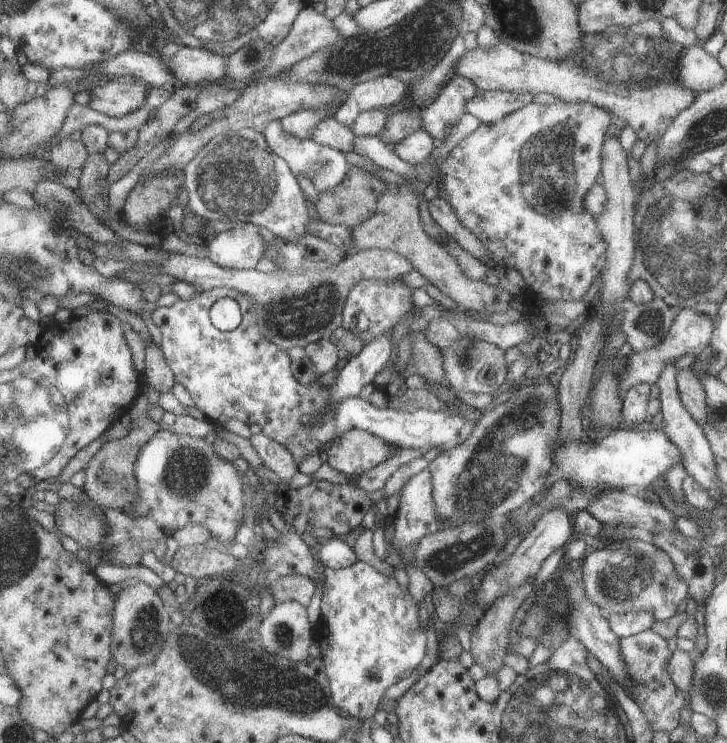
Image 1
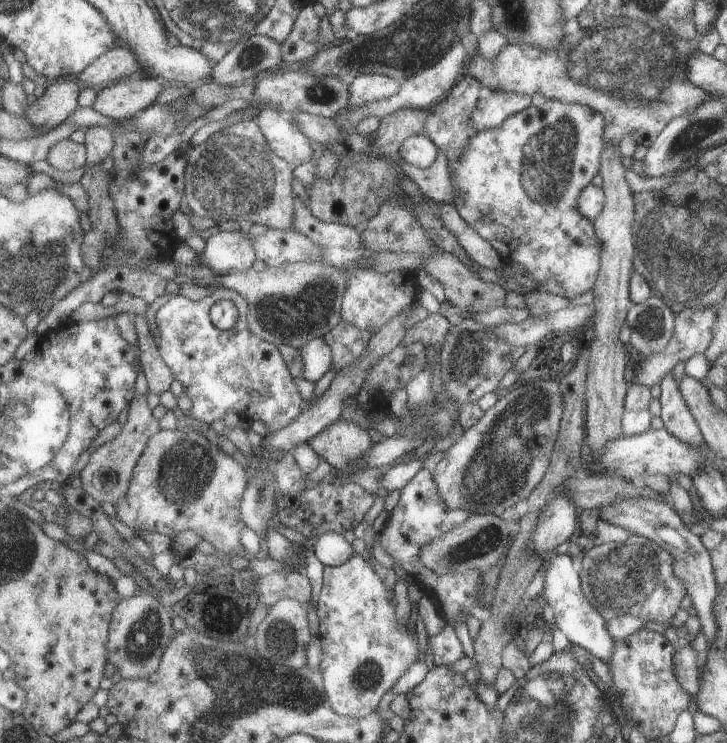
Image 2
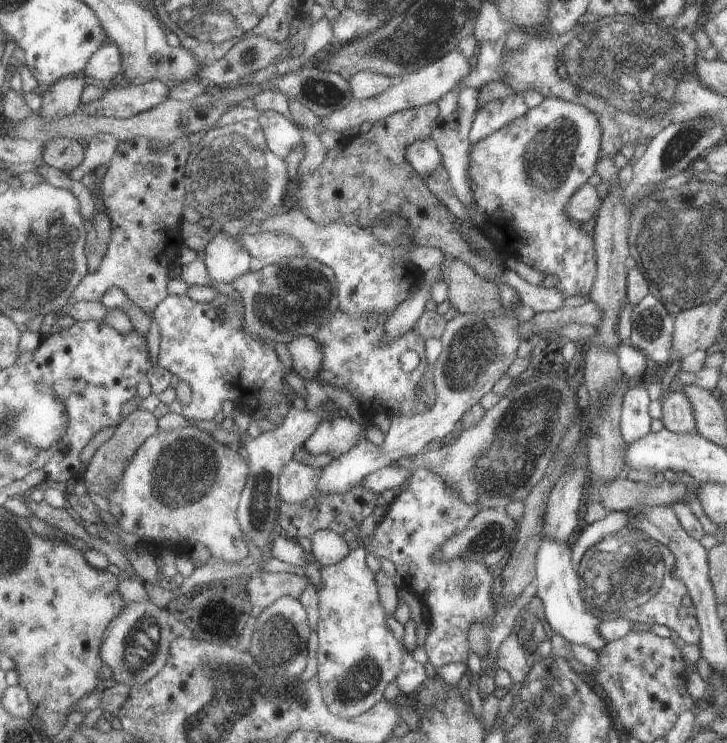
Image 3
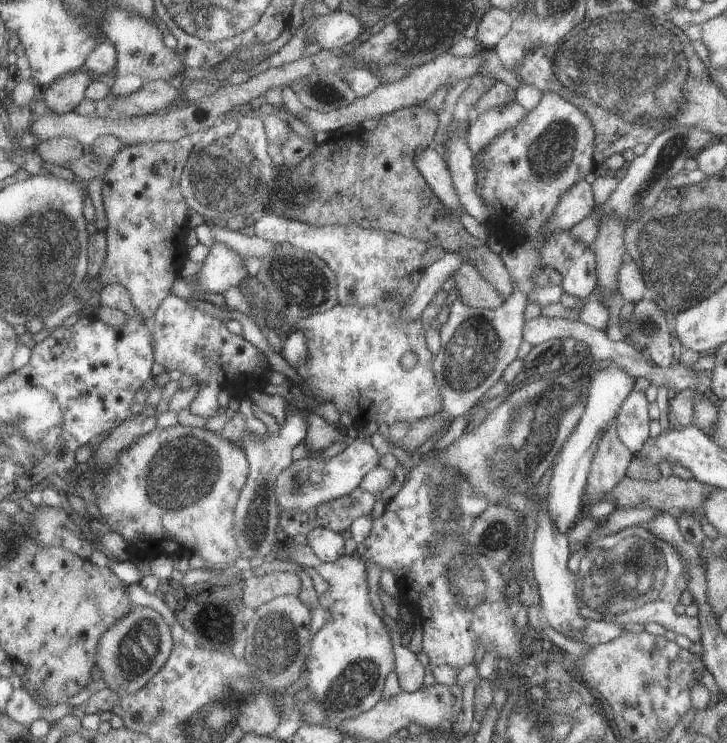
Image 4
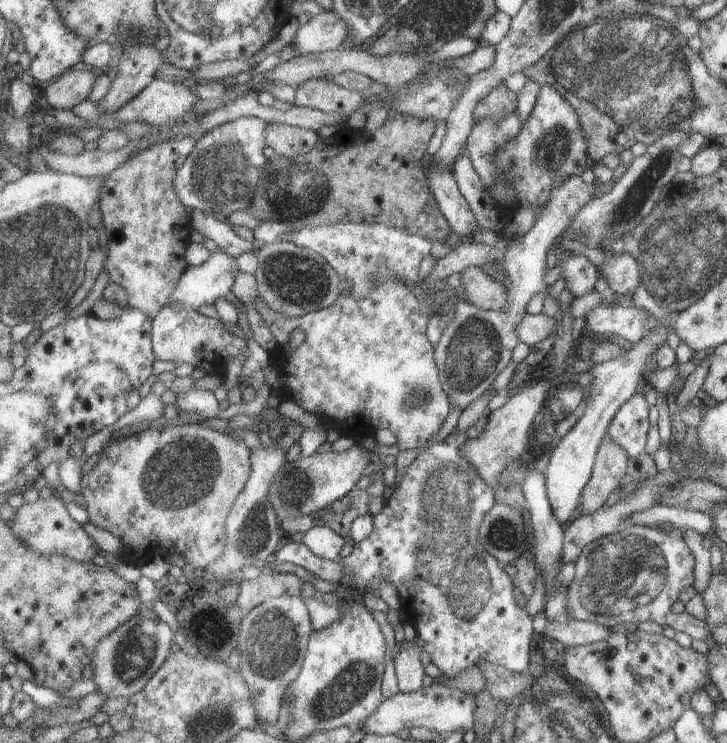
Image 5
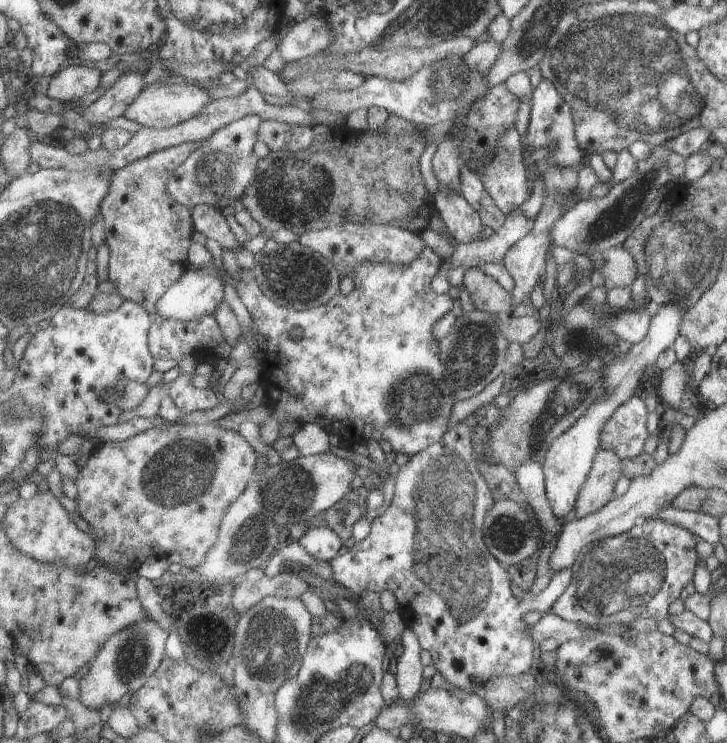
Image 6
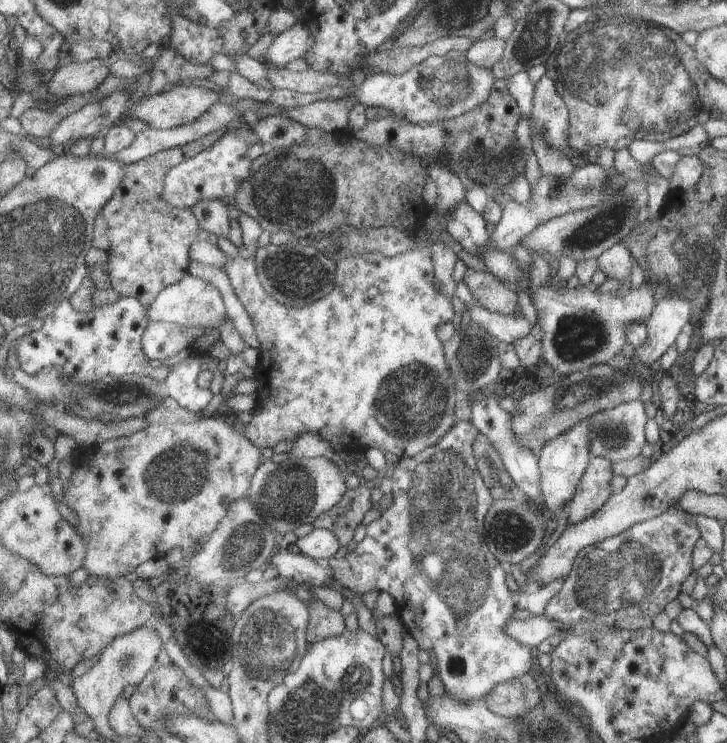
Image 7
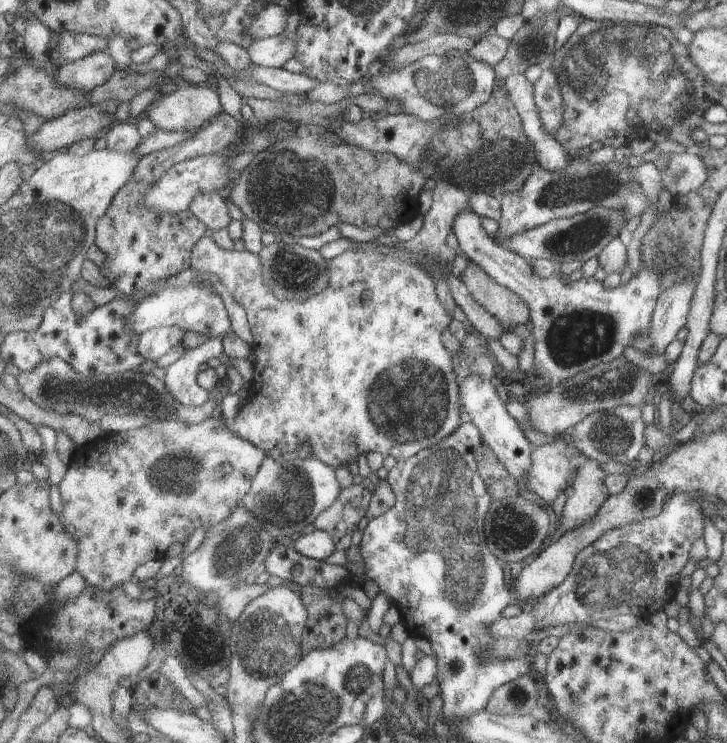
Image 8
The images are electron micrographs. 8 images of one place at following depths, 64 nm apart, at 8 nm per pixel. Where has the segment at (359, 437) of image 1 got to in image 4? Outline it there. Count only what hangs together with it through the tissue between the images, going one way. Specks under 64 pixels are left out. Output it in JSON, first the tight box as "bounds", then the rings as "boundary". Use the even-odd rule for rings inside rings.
{"bounds":[297,409,355,452],"boundary":[[[297,409],[297,413],[302,413],[308,422],[307,437],[303,440],[310,452],[321,452],[336,442],[345,441],[349,443],[355,432],[338,425],[328,424],[323,417],[312,414],[310,409]]]}

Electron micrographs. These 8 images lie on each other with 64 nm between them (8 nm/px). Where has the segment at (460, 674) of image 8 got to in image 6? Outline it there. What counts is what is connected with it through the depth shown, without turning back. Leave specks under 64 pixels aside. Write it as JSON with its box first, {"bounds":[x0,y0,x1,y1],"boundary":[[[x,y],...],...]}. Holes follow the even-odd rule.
{"bounds":[329,422,573,691],"boundary":[[[460,422],[442,439],[412,455],[410,461],[399,468],[392,502],[384,514],[372,520],[369,535],[356,541],[349,552],[329,560],[335,572],[333,580],[354,596],[362,596],[370,590],[393,592],[405,626],[418,637],[421,648],[430,652],[432,664],[456,689],[470,691],[474,682],[484,684],[500,675],[518,676],[529,672],[534,658],[534,640],[524,614],[534,610],[548,613],[568,588],[573,575],[571,567],[555,572],[548,587],[538,596],[528,595],[513,583],[512,572],[508,572],[510,565],[490,554],[482,540],[482,527],[486,513],[497,500],[476,468],[472,429]]]}

